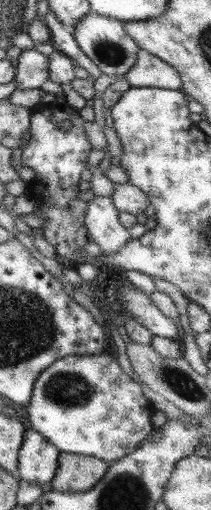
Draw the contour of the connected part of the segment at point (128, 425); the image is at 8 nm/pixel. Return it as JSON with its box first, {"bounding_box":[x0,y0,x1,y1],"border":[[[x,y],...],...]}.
{"bounding_box":[25,351,155,464],"border":[[[108,351],[82,356],[69,354],[56,359],[38,373],[25,413],[30,428],[40,433],[57,451],[91,456],[109,464],[133,453],[153,431],[154,425],[149,419],[155,409],[145,398],[143,388],[119,368],[115,356]]]}

